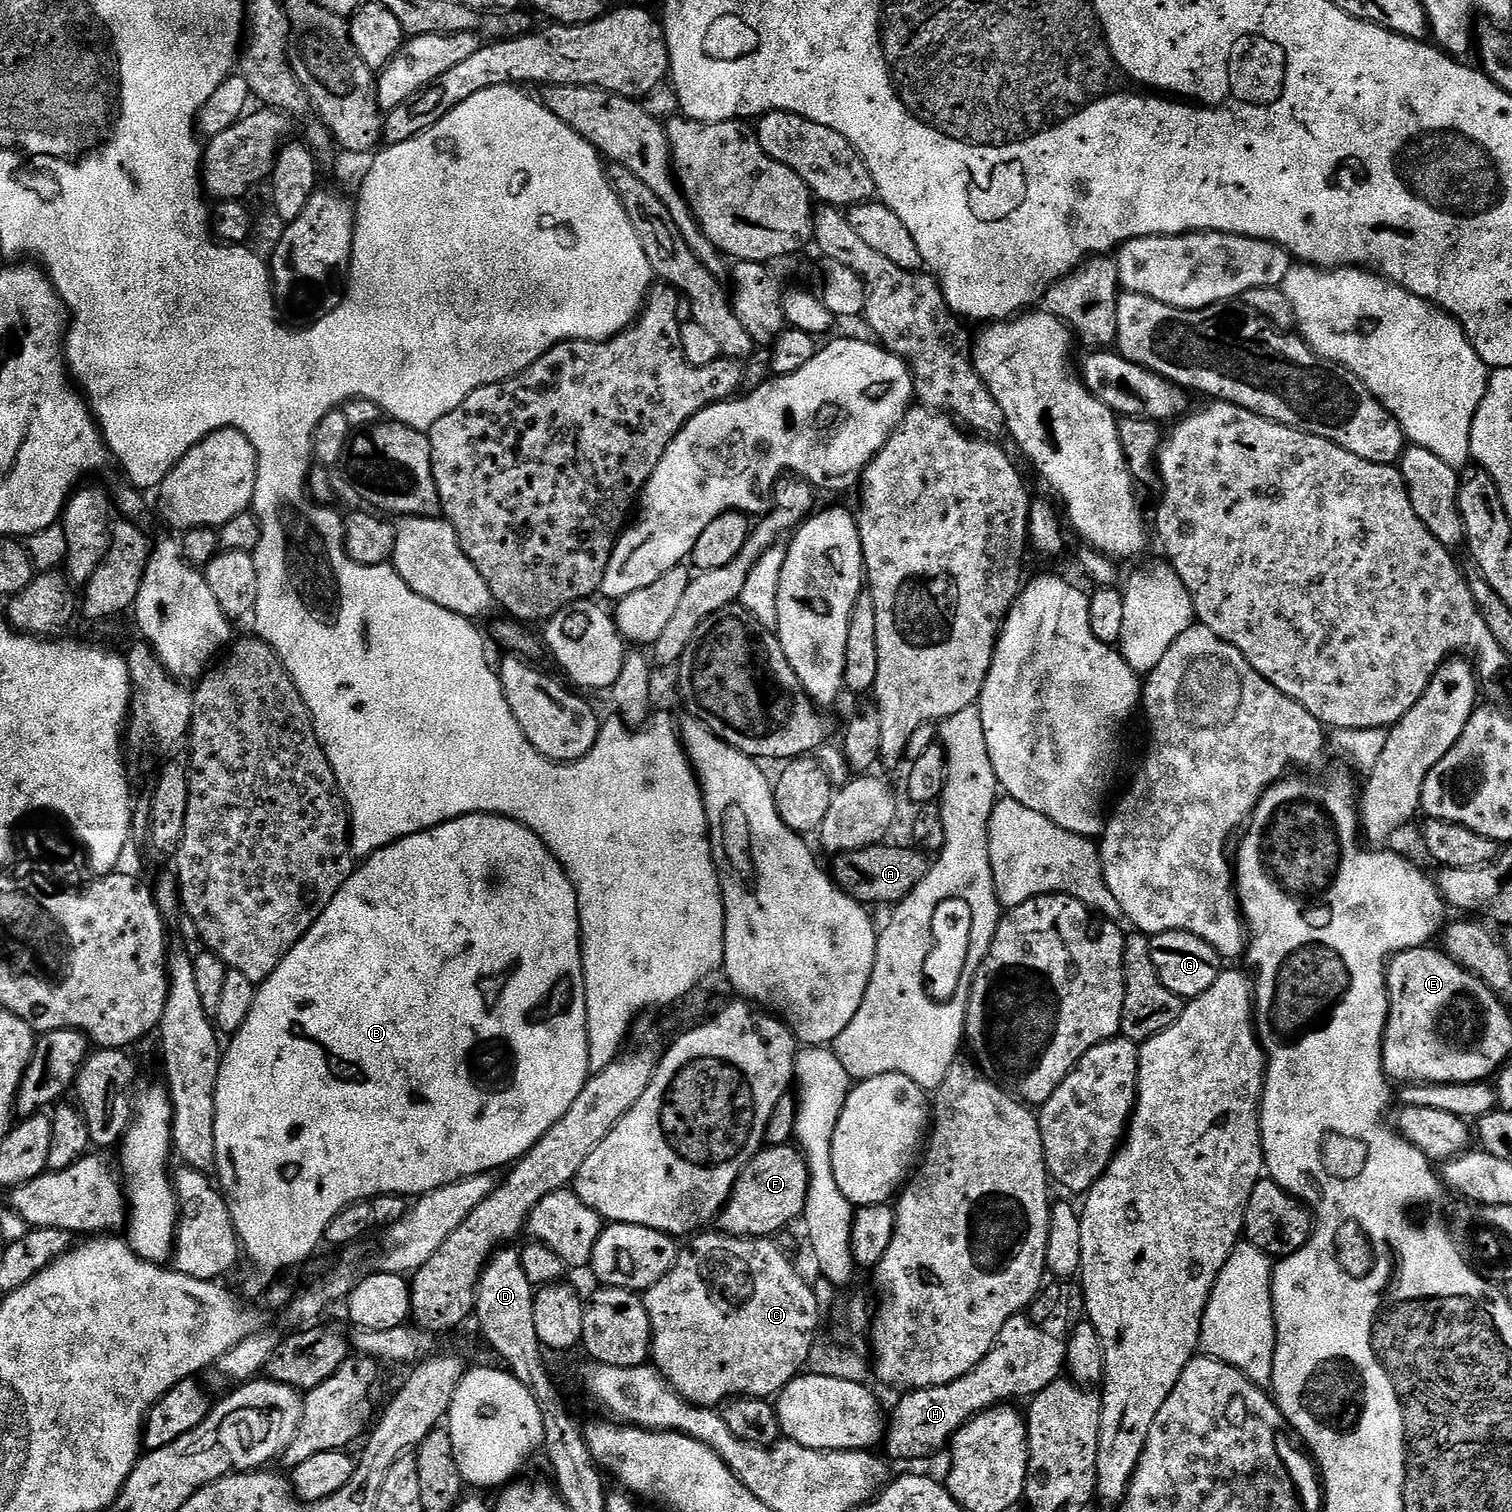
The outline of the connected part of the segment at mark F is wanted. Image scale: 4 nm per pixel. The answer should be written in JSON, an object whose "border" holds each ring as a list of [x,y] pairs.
{"border":[[[791,1143],[773,1148],[764,1146],[742,1170],[718,1217],[719,1231],[725,1236],[772,1238],[804,1215],[806,1165],[804,1154]]]}

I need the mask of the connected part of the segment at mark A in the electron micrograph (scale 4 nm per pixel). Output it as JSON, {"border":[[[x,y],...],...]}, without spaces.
{"border":[[[883,842],[853,852],[839,853],[835,857],[836,872],[834,871],[837,886],[865,906],[899,904],[908,897],[910,890],[914,890],[914,886],[918,886],[918,882],[922,882],[922,878],[926,878],[930,867],[929,857],[923,851],[907,847],[895,848],[890,842]]]}

